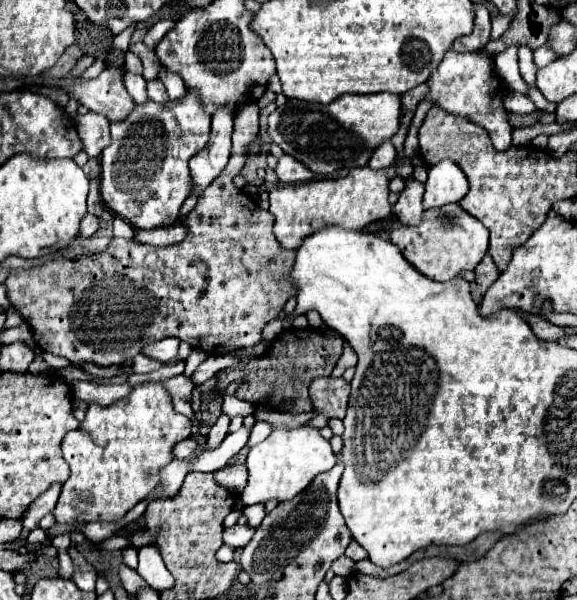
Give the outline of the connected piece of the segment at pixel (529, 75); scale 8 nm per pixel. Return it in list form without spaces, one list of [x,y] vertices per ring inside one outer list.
[[[524,45],[520,51],[518,51],[518,57],[520,57],[520,75],[522,79],[530,85],[530,87],[536,87],[536,65],[532,61],[532,51]]]

